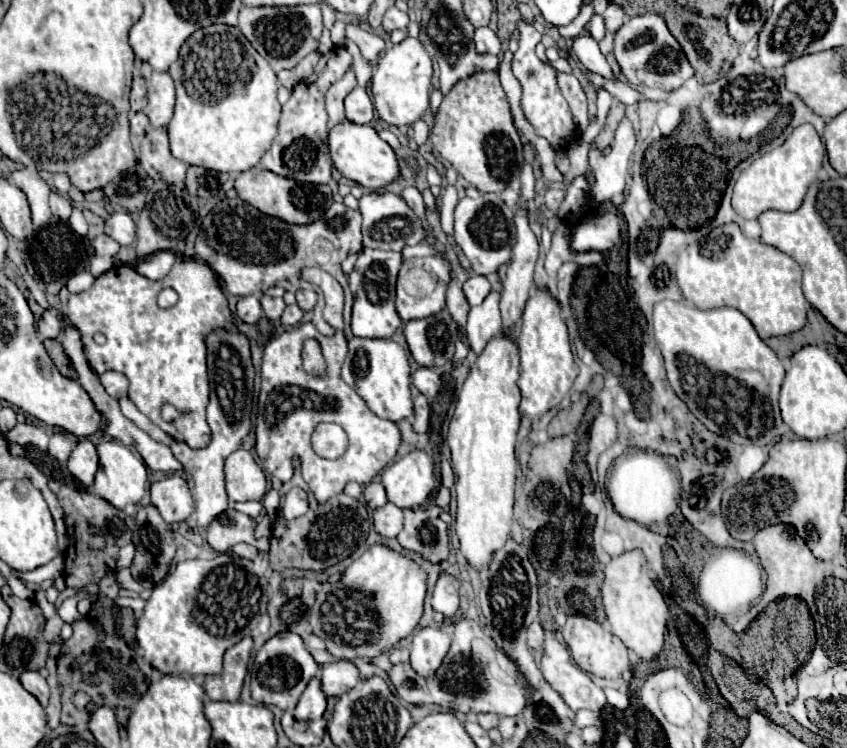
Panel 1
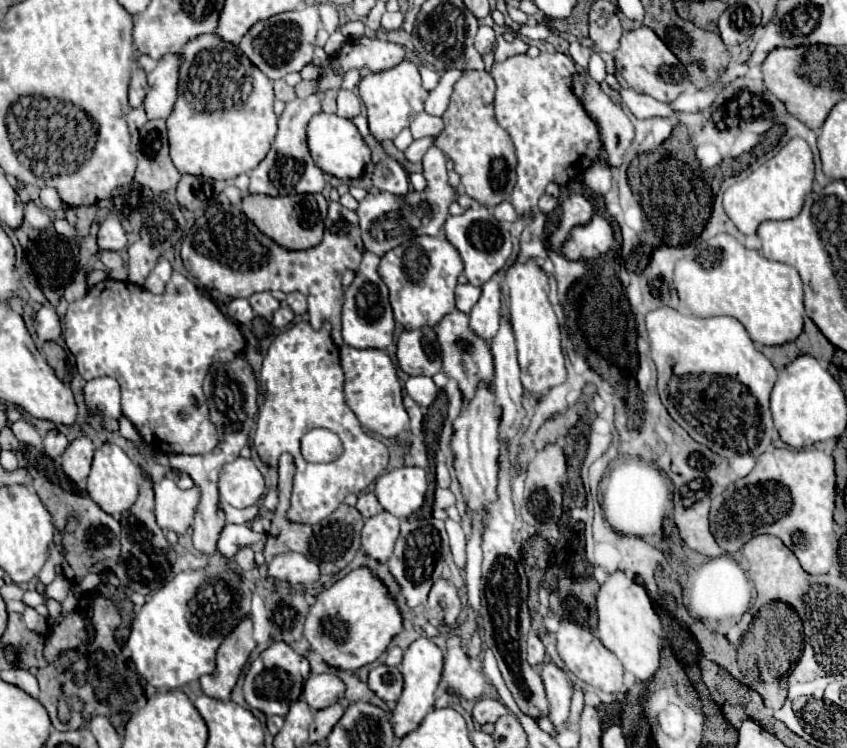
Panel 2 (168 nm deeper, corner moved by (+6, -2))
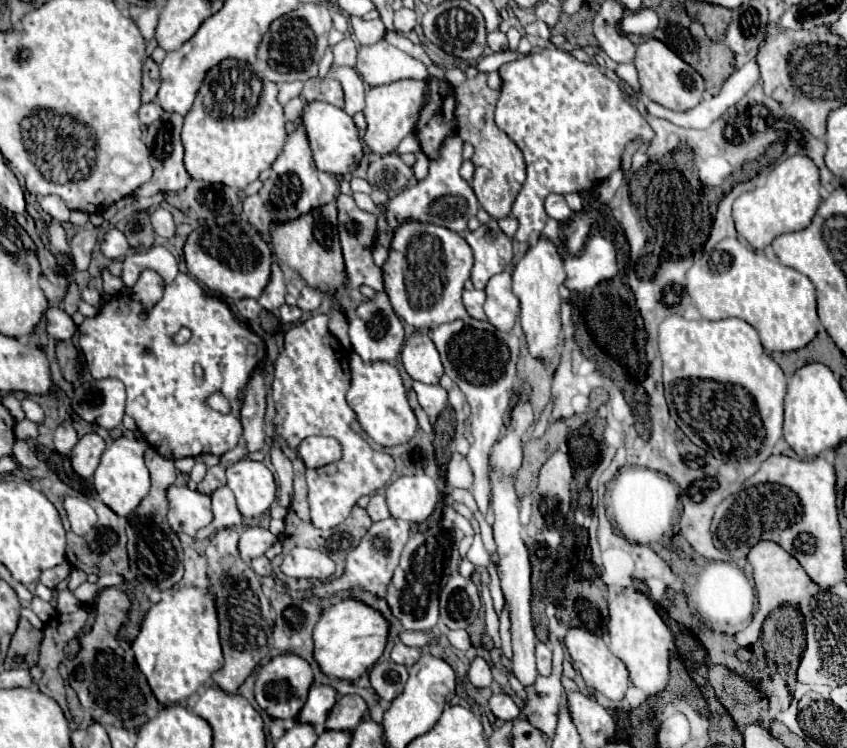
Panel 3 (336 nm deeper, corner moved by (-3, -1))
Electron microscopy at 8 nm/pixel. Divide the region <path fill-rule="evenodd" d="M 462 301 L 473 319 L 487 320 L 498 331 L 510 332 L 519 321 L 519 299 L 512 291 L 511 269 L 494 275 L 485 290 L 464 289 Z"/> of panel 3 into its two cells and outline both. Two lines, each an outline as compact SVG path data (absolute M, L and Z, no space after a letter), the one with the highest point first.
M511 269L494 275L487 282L484 313L487 322L498 331L510 332L519 321L519 299L512 291Z
M464 289L462 293L462 301L467 310L467 314L473 319L486 320L484 313L484 303L486 301L487 294L485 290L480 289Z

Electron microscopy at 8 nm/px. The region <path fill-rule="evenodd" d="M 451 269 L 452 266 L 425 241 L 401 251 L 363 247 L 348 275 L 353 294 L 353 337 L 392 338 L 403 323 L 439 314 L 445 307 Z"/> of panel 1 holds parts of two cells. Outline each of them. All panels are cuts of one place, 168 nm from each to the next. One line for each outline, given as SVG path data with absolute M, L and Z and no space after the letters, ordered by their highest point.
M425 241L401 250L402 266L395 287L395 307L402 322L439 314L445 307L445 292L450 282L452 266Z
M363 247L359 252L354 268L348 275L353 294L351 311L353 337L392 338L392 335L402 328L403 322L395 307L395 287L402 262L401 251Z

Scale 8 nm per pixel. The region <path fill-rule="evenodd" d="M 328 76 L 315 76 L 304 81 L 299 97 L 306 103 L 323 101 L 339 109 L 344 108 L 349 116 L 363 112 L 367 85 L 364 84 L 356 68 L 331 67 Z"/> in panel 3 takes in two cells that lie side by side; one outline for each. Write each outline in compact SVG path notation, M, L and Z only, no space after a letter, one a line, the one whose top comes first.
M331 67L328 72L330 78L336 79L341 83L344 92L344 111L349 116L363 112L365 109L365 99L367 85L364 84L356 68L351 67Z
M315 76L304 81L303 90L299 97L304 99L306 103L323 101L331 103L339 109L344 108L344 92L341 83L329 76L325 76L323 79L320 76Z

